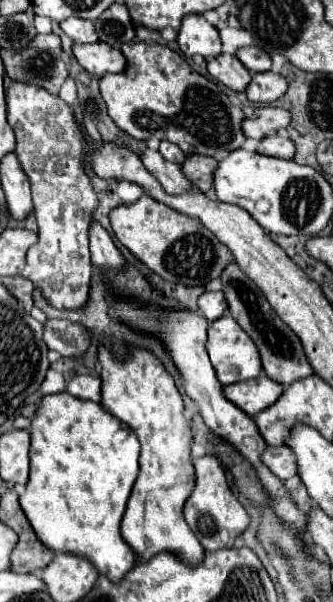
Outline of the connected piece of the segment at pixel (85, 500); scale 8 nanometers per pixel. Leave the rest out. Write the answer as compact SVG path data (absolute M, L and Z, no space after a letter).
M62 391L42 399L36 415L32 417L30 437L30 479L26 493L20 497L20 505L36 537L52 551L70 553L76 557L82 555L96 567L100 575L108 577L108 581L122 581L124 573L134 569L138 563L132 547L122 541L120 535L120 521L126 501L140 469L140 443L136 433L120 419L112 417L100 403L76 399Z

